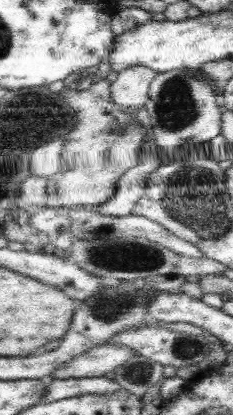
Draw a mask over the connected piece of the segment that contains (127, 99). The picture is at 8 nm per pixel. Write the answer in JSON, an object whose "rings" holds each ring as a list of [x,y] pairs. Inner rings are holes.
{"rings":[[[130,65],[121,69],[115,83],[111,83],[111,97],[125,112],[135,113],[147,105],[149,89],[158,75],[145,65]]]}

